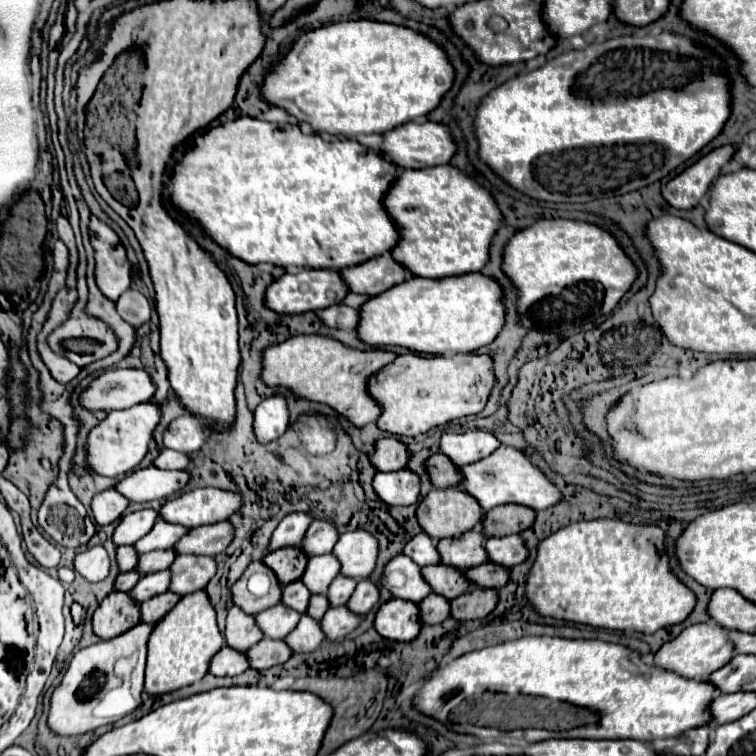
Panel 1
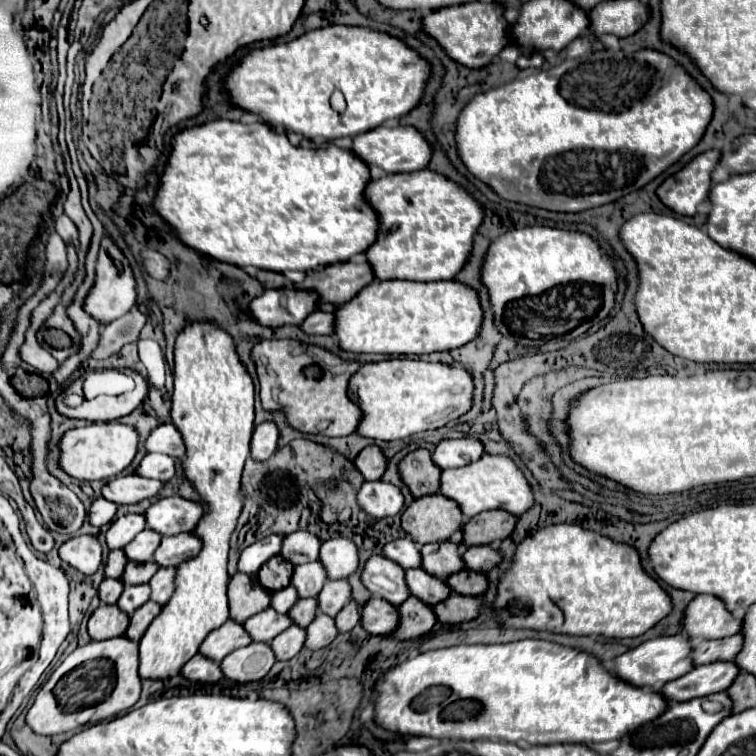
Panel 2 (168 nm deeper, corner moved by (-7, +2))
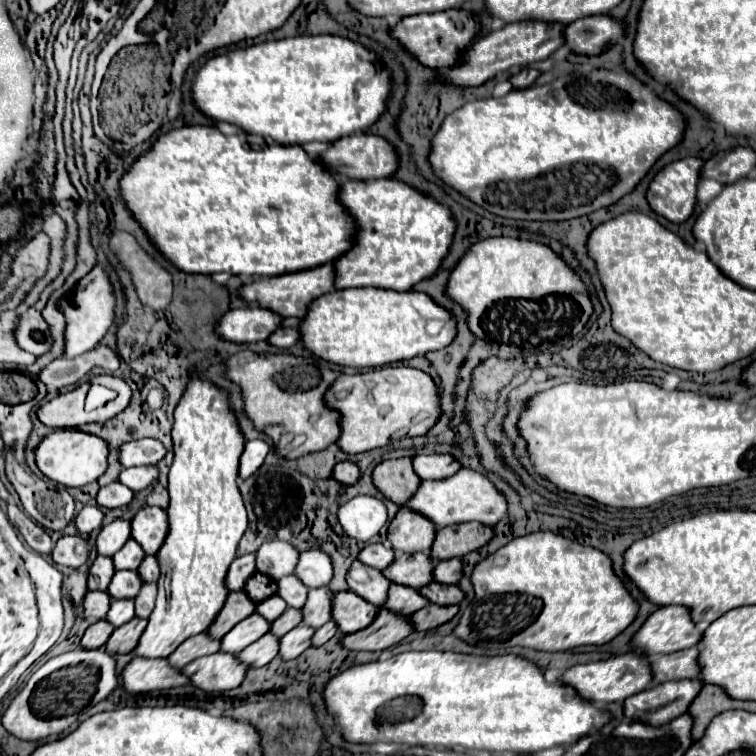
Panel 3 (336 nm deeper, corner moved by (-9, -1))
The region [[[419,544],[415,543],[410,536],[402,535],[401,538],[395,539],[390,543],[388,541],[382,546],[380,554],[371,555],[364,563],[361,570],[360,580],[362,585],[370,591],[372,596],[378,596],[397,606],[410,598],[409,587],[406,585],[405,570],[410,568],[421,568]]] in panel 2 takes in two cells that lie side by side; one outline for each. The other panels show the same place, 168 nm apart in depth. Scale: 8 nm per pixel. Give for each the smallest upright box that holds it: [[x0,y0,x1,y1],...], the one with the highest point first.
[[380,535,421,570],[360,553,410,605]]

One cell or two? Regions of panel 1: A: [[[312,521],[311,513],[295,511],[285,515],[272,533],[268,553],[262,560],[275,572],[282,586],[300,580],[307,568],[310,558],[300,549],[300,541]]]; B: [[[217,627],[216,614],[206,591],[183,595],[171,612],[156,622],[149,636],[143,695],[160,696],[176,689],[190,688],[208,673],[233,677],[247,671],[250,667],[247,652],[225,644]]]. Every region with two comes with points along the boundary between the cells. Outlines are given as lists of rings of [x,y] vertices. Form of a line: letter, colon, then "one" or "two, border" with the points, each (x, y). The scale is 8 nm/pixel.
A: two, border (299, 546), (279, 547), (274, 551), (268, 552)
B: two, border (224, 643), (210, 659), (210, 663), (207, 666), (208, 672)

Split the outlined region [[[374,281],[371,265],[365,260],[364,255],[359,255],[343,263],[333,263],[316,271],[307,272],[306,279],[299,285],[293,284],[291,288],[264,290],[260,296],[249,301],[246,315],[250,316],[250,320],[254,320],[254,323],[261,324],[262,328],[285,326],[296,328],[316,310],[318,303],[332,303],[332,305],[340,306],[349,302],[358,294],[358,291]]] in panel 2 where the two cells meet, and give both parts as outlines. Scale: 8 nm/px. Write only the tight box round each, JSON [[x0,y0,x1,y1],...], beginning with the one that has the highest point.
[[292,255,374,306],[246,287,318,328]]

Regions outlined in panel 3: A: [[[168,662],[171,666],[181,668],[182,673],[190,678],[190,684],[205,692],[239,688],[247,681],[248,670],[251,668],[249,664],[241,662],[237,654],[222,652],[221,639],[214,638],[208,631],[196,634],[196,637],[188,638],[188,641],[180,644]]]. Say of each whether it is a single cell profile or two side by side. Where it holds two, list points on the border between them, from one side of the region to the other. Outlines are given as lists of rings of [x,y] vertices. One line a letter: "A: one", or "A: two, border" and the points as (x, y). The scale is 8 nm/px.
A: two, border (220, 651), (197, 657), (181, 668)

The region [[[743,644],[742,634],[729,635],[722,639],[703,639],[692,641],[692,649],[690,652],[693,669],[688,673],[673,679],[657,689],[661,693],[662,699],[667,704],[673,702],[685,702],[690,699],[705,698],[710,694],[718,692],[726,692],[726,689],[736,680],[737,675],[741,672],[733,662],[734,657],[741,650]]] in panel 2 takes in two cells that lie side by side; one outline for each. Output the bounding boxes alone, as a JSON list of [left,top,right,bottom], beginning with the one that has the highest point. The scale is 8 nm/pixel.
[[690,634,743,667],[657,661,741,704]]

